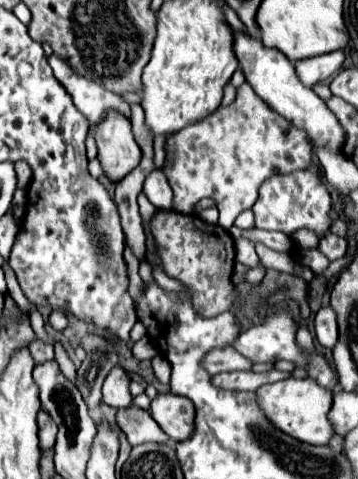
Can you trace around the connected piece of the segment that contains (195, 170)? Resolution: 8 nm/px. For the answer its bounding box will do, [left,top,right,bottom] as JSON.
[163,83,313,229]

